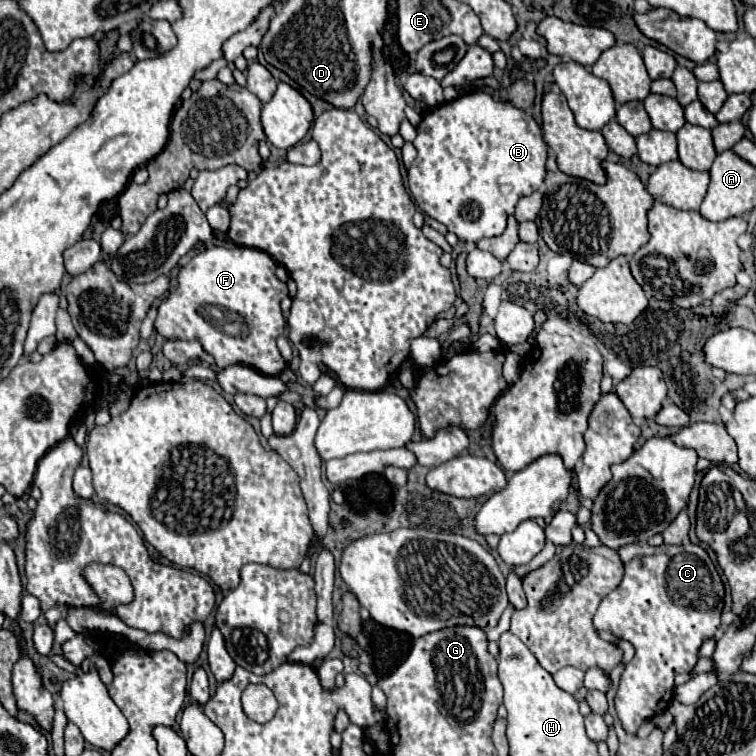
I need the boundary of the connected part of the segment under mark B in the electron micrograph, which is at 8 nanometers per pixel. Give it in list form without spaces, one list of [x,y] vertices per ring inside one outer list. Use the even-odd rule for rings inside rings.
[[[471,93],[459,97],[427,113],[417,127],[413,147],[417,149],[417,157],[407,175],[413,201],[425,215],[437,219],[447,227],[447,231],[469,243],[477,243],[479,239],[497,237],[503,233],[507,215],[513,215],[517,201],[541,187],[545,179],[545,159],[549,149],[543,141],[541,127],[531,115],[515,109],[507,101],[495,101],[487,93]]]

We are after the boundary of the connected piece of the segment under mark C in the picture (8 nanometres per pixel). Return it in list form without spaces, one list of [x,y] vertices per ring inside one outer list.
[[[633,543],[619,549],[619,557],[625,565],[625,577],[617,589],[613,589],[599,603],[593,625],[599,631],[609,631],[623,641],[629,641],[635,647],[635,657],[625,665],[621,675],[621,685],[615,697],[615,709],[627,733],[637,733],[639,725],[645,719],[651,719],[663,713],[671,703],[673,677],[679,673],[689,673],[697,663],[697,651],[703,641],[713,639],[721,625],[723,609],[723,581],[711,563],[703,547],[687,545],[666,545],[654,547],[648,543]]]

